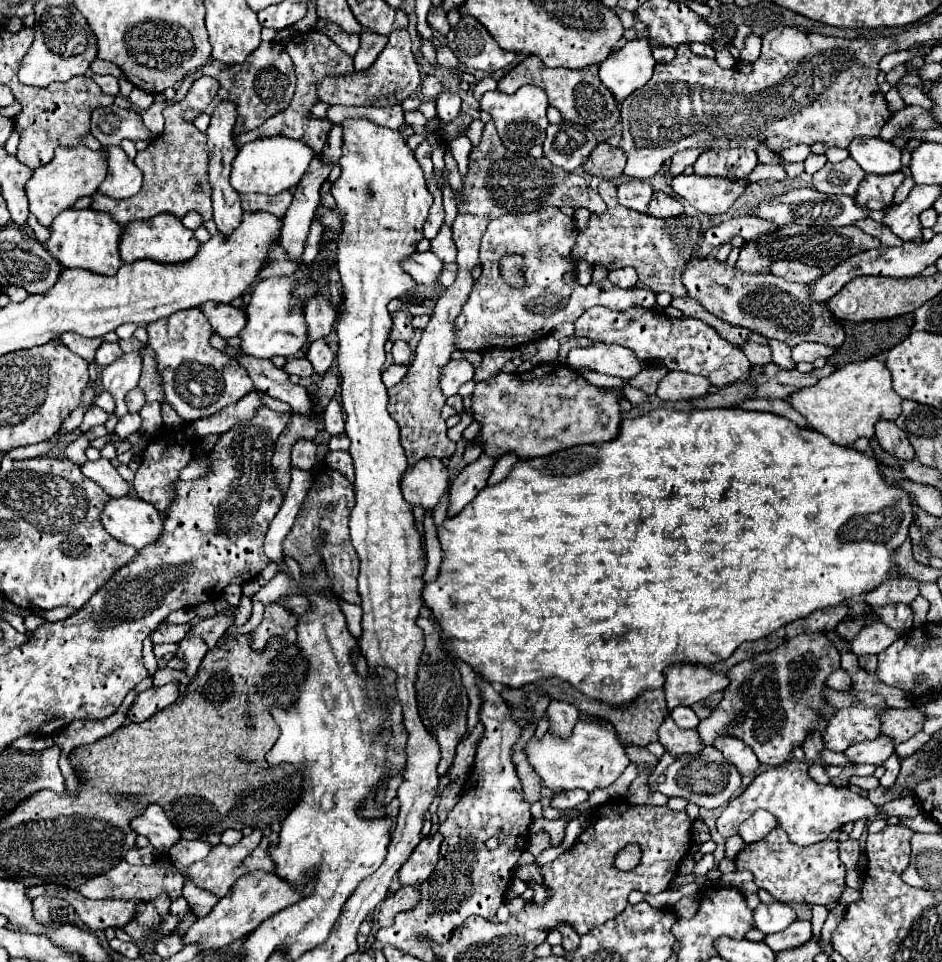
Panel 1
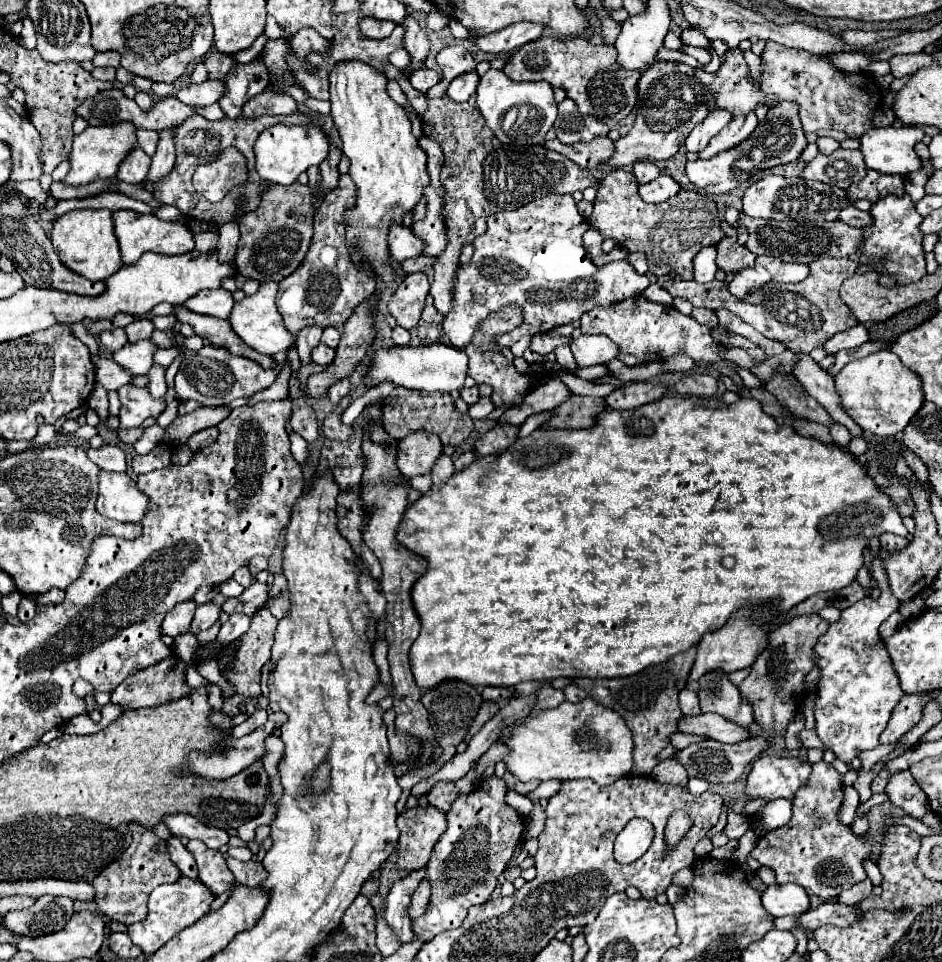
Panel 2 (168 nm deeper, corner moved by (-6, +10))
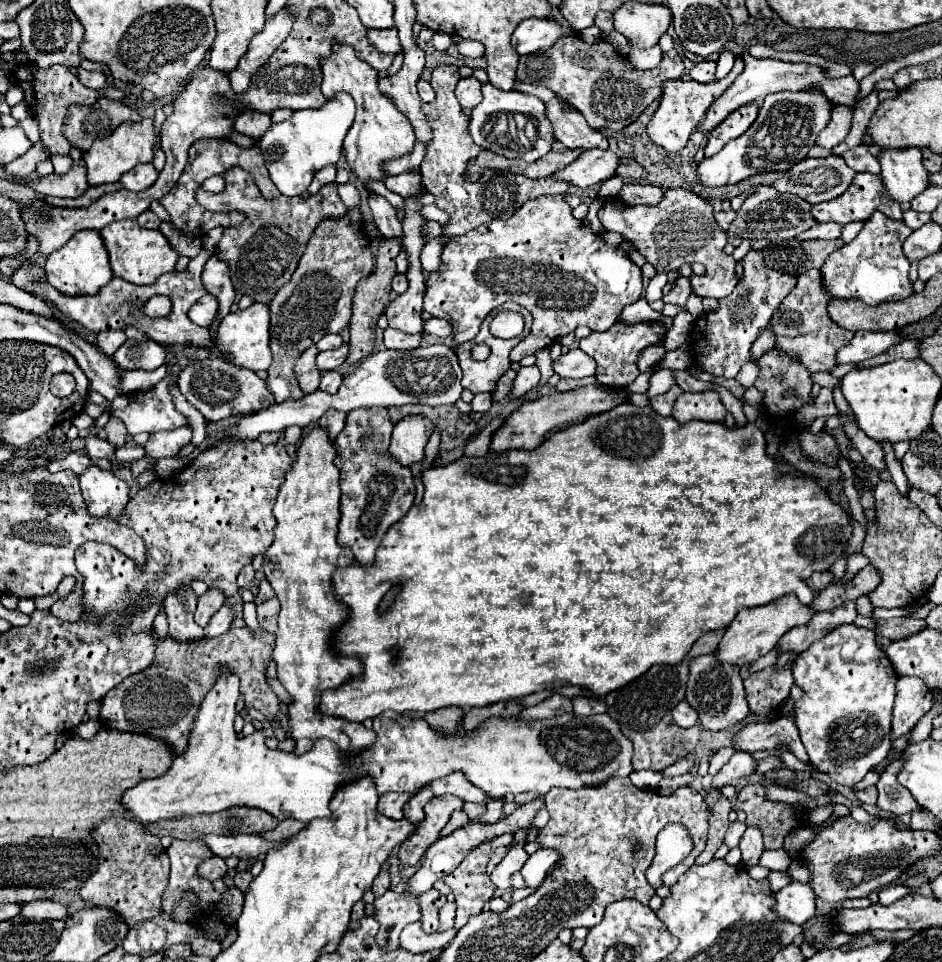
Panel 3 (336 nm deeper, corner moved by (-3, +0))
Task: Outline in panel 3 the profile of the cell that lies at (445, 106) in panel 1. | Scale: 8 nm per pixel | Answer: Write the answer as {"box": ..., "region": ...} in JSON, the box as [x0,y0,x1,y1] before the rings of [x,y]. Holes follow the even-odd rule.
{"box":[456,77,482,109],"region":[[[476,77],[460,79],[456,85],[456,97],[462,105],[462,109],[472,109],[482,101],[482,83]]]}

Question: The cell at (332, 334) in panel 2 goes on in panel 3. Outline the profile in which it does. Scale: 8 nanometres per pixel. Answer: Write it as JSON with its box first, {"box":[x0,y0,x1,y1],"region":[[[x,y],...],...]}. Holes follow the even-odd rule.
{"box":[316,335,342,351],"region":[[[324,335],[318,343],[316,343],[316,347],[320,349],[320,351],[328,351],[328,349],[338,349],[342,345],[342,337],[340,335]]]}

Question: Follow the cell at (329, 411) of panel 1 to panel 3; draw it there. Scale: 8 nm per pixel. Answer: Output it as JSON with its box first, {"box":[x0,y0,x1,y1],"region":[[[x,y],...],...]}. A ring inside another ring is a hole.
{"box":[320,371,342,395],"region":[[[322,371],[322,383],[320,383],[322,391],[334,395],[338,391],[340,383],[342,383],[342,375],[338,371]]]}

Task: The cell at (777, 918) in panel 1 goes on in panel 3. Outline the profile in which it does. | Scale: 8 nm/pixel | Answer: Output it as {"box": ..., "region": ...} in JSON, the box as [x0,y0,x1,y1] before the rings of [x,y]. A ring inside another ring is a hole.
{"box":[774,881,816,925],"region":[[[792,881],[776,893],[774,913],[790,923],[804,925],[814,915],[814,907],[816,907],[814,897],[816,895],[808,883]]]}

